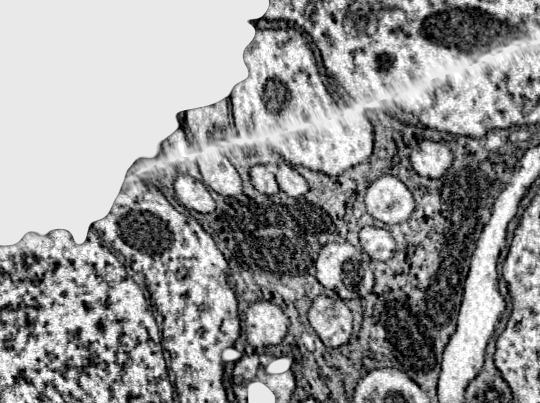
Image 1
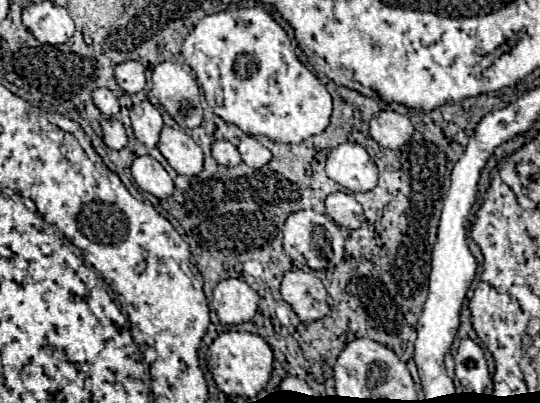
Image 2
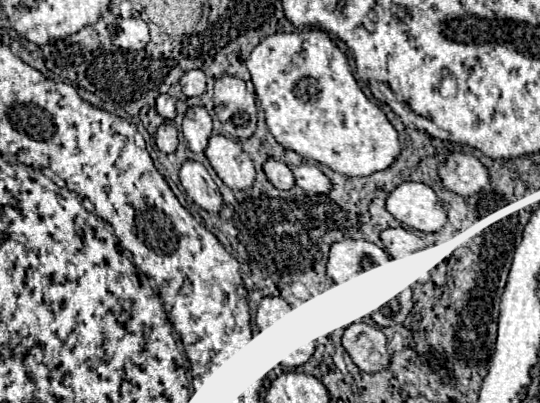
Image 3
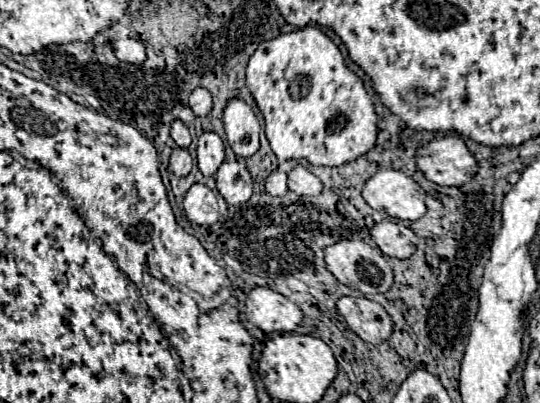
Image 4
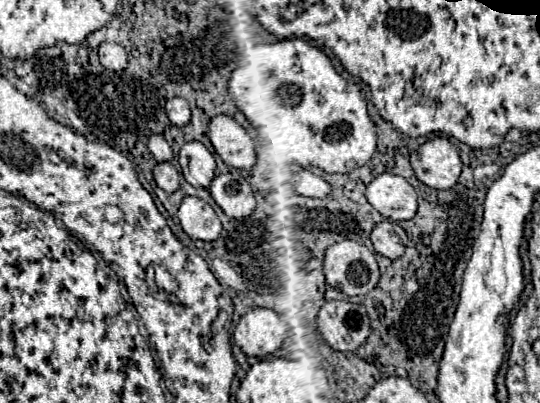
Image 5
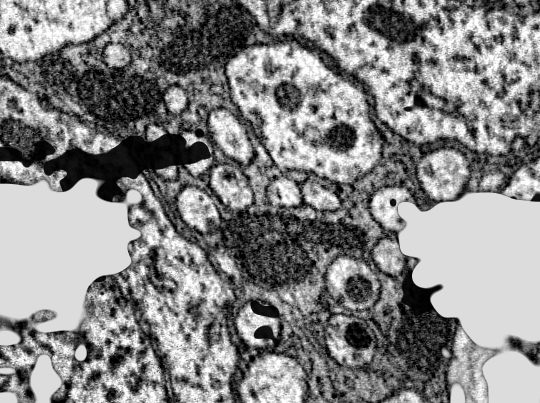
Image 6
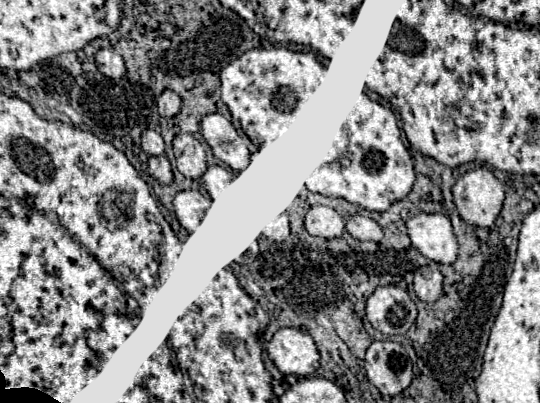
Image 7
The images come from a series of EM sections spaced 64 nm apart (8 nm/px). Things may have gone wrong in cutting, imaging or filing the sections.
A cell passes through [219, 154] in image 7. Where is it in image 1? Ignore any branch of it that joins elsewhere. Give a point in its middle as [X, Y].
[211, 118]

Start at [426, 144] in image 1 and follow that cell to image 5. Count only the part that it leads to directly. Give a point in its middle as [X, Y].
[437, 165]

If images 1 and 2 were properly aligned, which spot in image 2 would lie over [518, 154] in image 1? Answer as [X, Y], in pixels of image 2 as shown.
[472, 119]

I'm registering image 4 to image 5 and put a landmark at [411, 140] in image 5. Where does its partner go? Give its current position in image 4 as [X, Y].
[422, 138]

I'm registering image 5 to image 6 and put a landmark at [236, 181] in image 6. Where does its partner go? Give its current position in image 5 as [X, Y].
[241, 193]

